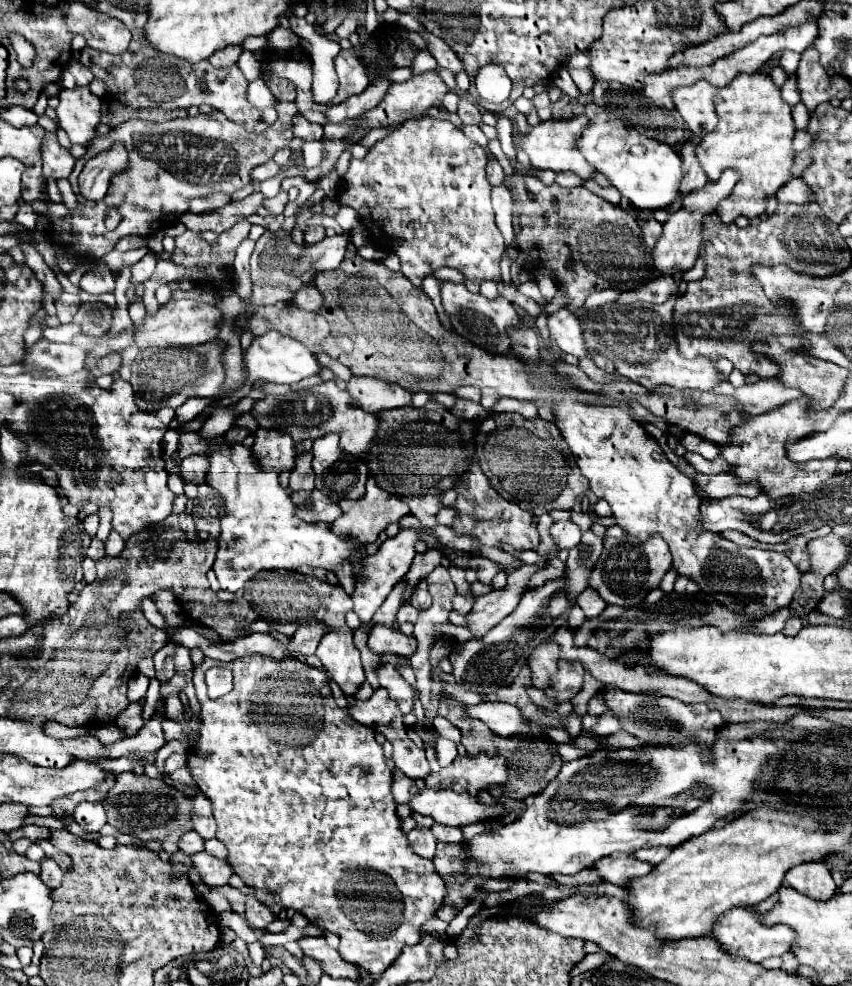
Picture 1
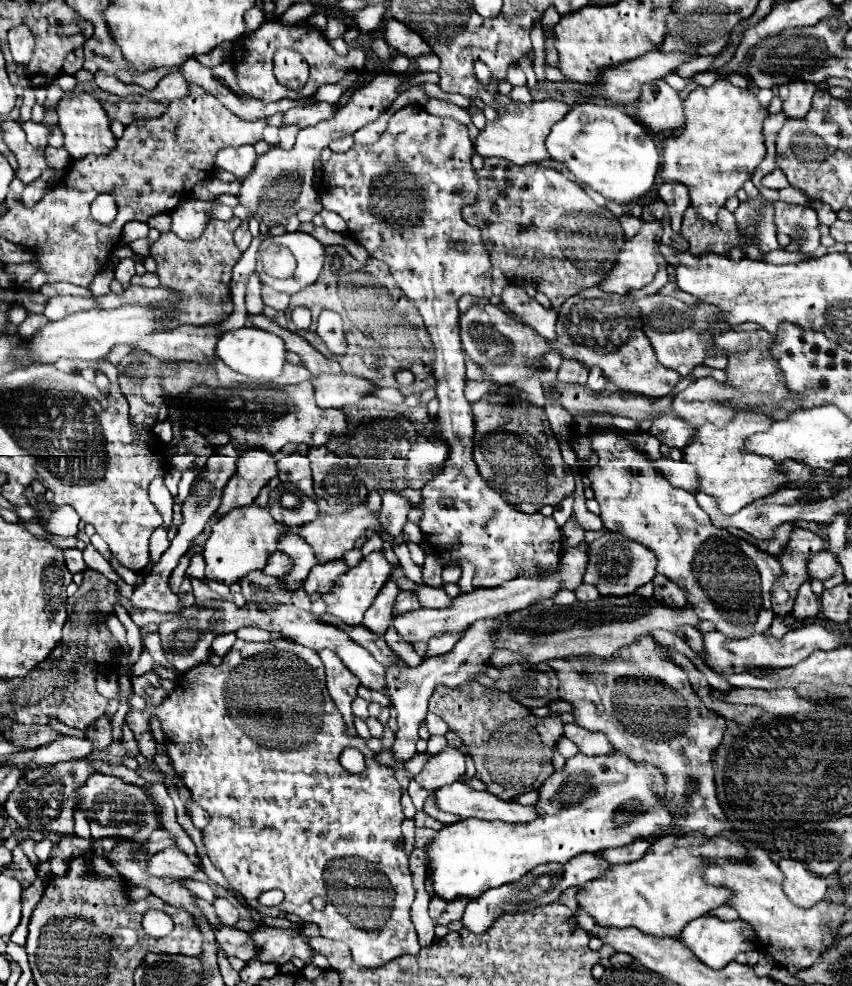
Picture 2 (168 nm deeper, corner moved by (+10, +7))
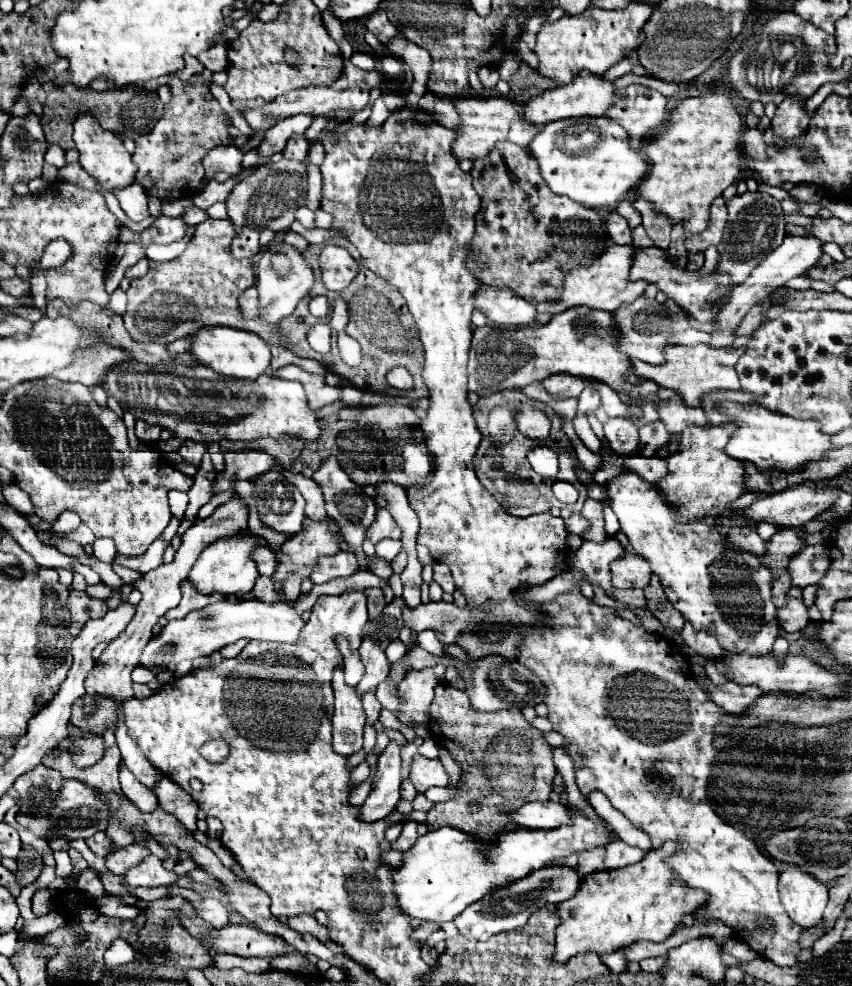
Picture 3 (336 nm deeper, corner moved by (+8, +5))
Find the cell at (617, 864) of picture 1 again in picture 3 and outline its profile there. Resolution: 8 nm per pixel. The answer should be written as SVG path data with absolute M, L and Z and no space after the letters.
M553 866L553 868L535 870L527 878L489 894L487 898L481 898L473 906L467 906L467 910L463 910L463 914L459 914L459 918L455 918L455 926L457 926L459 934L469 940L487 940L487 938L491 938L491 934L511 930L511 928L521 928L521 924L525 924L527 918L535 910L543 908L545 904L559 904L559 902L571 898L577 892L579 882L581 882L581 878L573 868Z

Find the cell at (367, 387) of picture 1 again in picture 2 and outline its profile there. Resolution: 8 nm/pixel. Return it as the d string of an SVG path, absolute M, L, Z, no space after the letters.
M321 374L311 380L319 408L343 408L357 404L363 396L375 390L375 382L357 374Z

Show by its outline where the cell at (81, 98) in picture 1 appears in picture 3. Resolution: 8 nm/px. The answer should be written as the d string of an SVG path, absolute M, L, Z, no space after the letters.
M85 114L85 116L79 116L73 124L75 132L73 132L73 140L77 144L77 150L81 154L81 166L97 180L97 184L107 190L107 192L113 192L113 190L119 190L119 188L127 188L135 182L135 174L137 174L137 166L135 162L131 160L131 154L125 150L123 146L123 140L117 138L113 132L109 130L103 130L93 116Z

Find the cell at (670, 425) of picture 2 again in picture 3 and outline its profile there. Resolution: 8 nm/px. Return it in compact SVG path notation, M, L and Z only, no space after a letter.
M657 420L657 422L643 424L639 428L639 454L643 454L643 456L655 454L659 446L669 442L669 438L671 438L671 434L663 426L663 422Z

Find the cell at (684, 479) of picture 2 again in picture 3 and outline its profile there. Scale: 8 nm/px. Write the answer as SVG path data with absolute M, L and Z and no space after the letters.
M629 456L629 458L625 458L623 468L629 472L635 472L639 478L643 478L645 482L651 482L651 484L655 484L657 480L661 480L667 474L667 462L657 456L651 456L651 458Z

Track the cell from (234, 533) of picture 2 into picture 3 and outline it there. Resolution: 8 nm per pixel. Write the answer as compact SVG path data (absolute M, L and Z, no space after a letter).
M243 534L213 542L211 546L207 546L207 550L203 550L203 554L195 562L187 578L199 594L247 594L253 590L255 580L259 576L257 566L251 560L251 552L255 548L257 546L253 538L243 536Z

